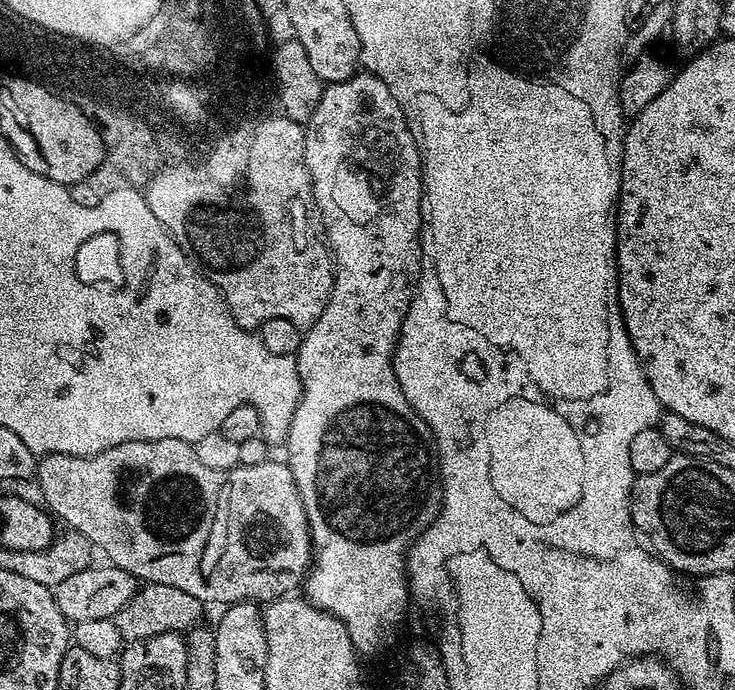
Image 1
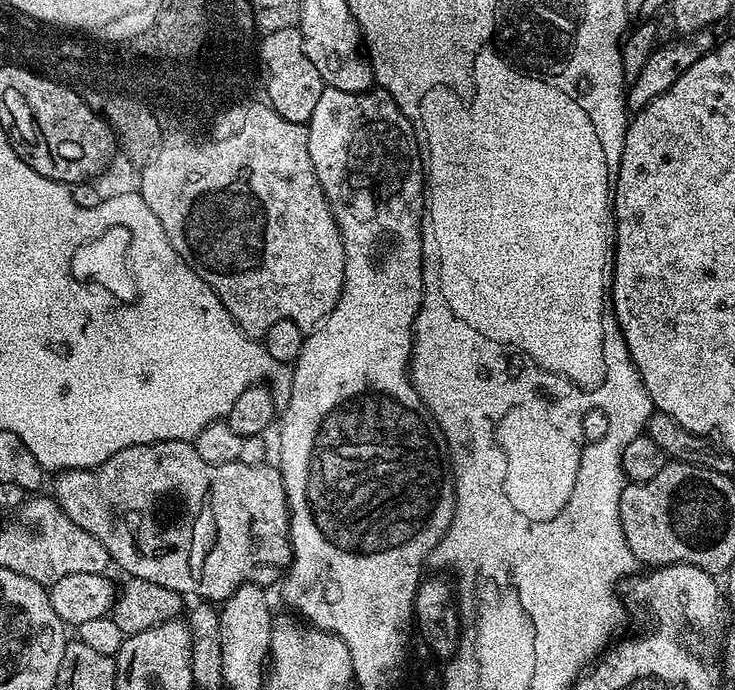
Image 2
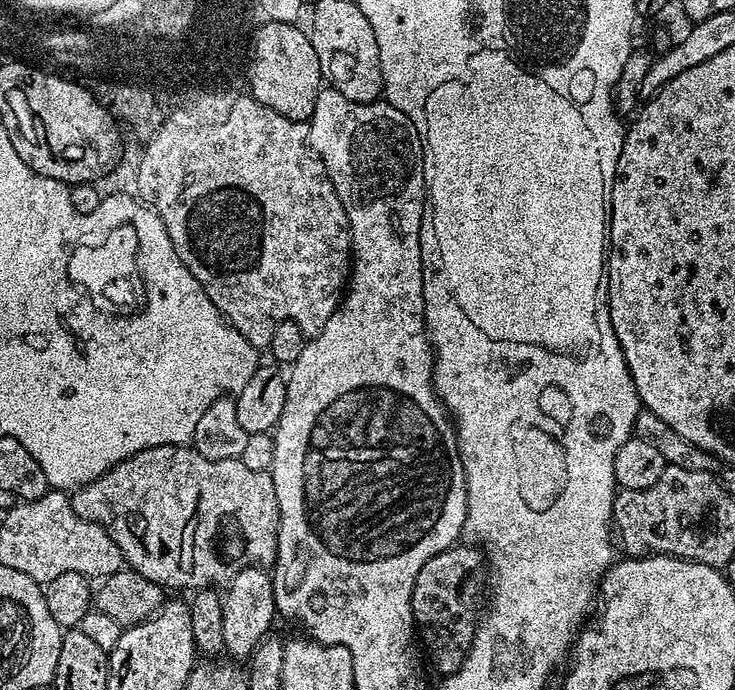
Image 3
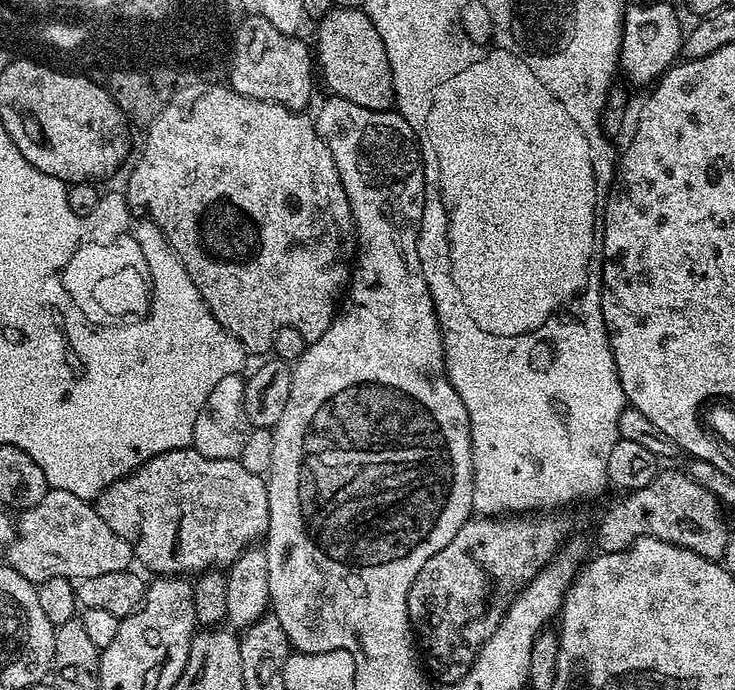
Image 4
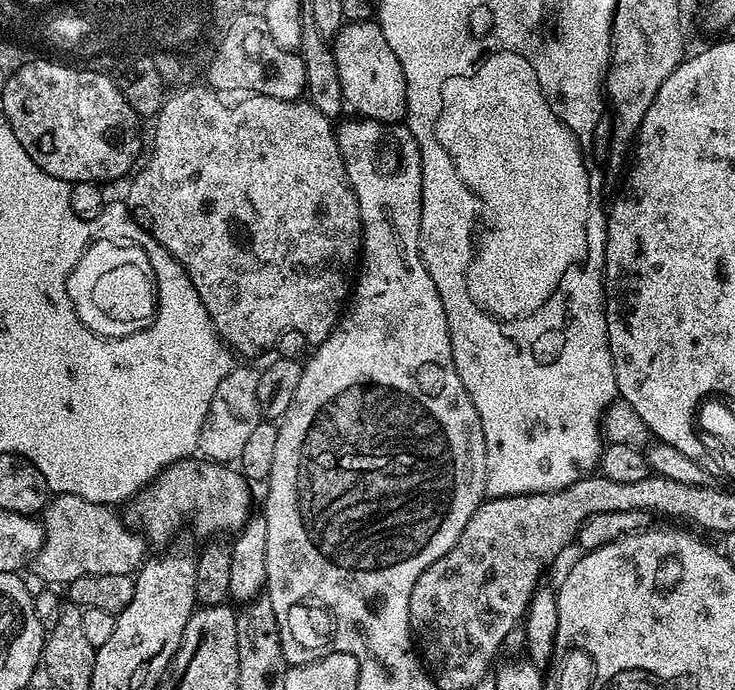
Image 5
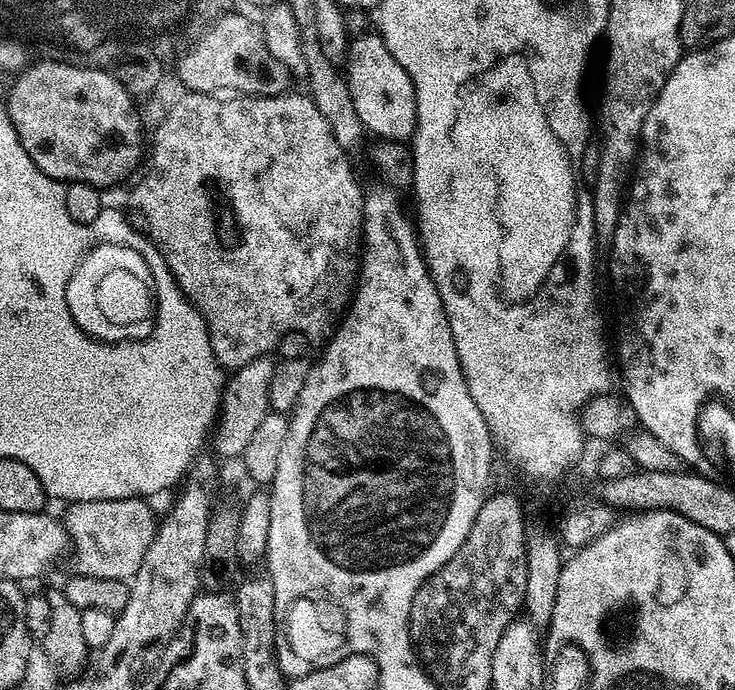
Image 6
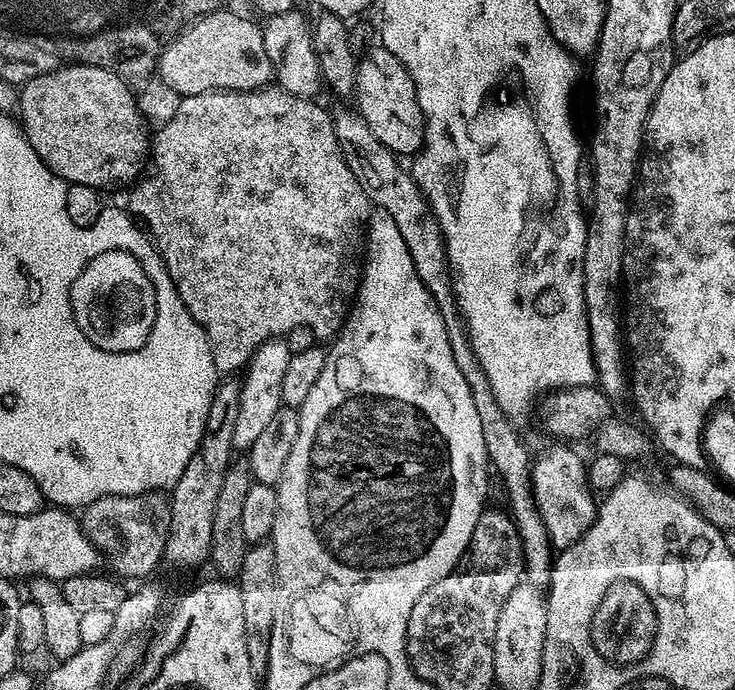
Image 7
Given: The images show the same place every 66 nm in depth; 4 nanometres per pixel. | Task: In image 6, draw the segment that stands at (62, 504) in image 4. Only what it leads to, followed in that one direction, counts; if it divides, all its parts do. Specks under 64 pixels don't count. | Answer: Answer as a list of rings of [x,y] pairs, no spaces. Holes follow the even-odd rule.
[[[135,496],[67,505],[68,513],[62,516],[62,523],[68,532],[71,551],[76,551],[79,575],[131,581],[138,566],[142,566],[142,558],[146,558],[146,550],[150,550],[150,542],[156,537],[158,516],[148,504],[151,503],[147,499]]]

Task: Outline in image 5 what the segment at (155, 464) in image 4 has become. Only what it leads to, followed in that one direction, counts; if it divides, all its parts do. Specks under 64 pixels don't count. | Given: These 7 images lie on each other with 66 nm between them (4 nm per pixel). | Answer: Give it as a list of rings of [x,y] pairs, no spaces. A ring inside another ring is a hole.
[[[200,458],[173,460],[135,497],[134,503],[140,507],[144,519],[143,535],[151,543],[153,540],[164,544],[179,530],[180,520],[192,520],[197,534],[203,538],[220,534],[216,532],[235,534],[254,512],[252,492],[248,488],[251,488],[249,481],[227,464],[213,464]]]

